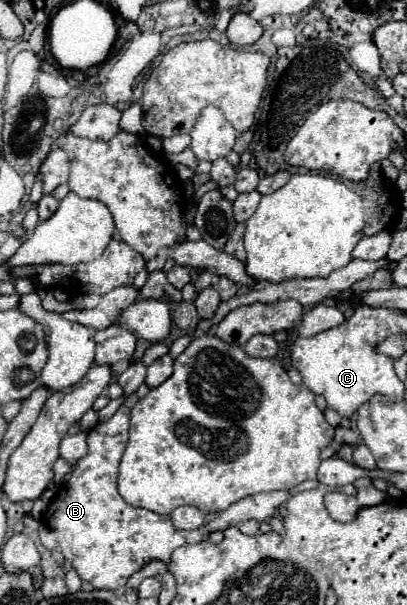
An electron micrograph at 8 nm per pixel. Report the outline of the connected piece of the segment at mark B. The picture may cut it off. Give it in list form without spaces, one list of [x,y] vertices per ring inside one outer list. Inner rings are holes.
[[[122,405],[108,421],[98,423],[90,433],[88,433],[88,453],[74,465],[72,475],[68,479],[68,483],[60,489],[58,497],[52,501],[52,505],[46,511],[46,525],[56,531],[56,539],[58,539],[58,547],[62,549],[62,555],[72,563],[72,567],[78,571],[82,581],[92,583],[96,589],[122,589],[126,587],[126,581],[132,573],[136,573],[138,569],[142,569],[148,561],[164,561],[170,563],[170,555],[174,549],[178,549],[180,545],[186,543],[200,543],[208,539],[210,531],[224,531],[230,525],[238,525],[242,521],[248,519],[258,519],[258,521],[268,521],[270,517],[276,515],[276,511],[286,503],[288,499],[288,491],[270,491],[270,493],[258,493],[258,495],[250,495],[246,499],[240,499],[238,503],[230,505],[226,511],[222,511],[216,519],[212,519],[208,525],[202,525],[194,531],[178,531],[172,523],[168,515],[158,515],[154,511],[148,509],[140,509],[140,507],[132,507],[128,505],[120,493],[118,493],[118,465],[122,459],[122,453],[126,449],[128,443],[128,429],[130,429],[130,407]]]

